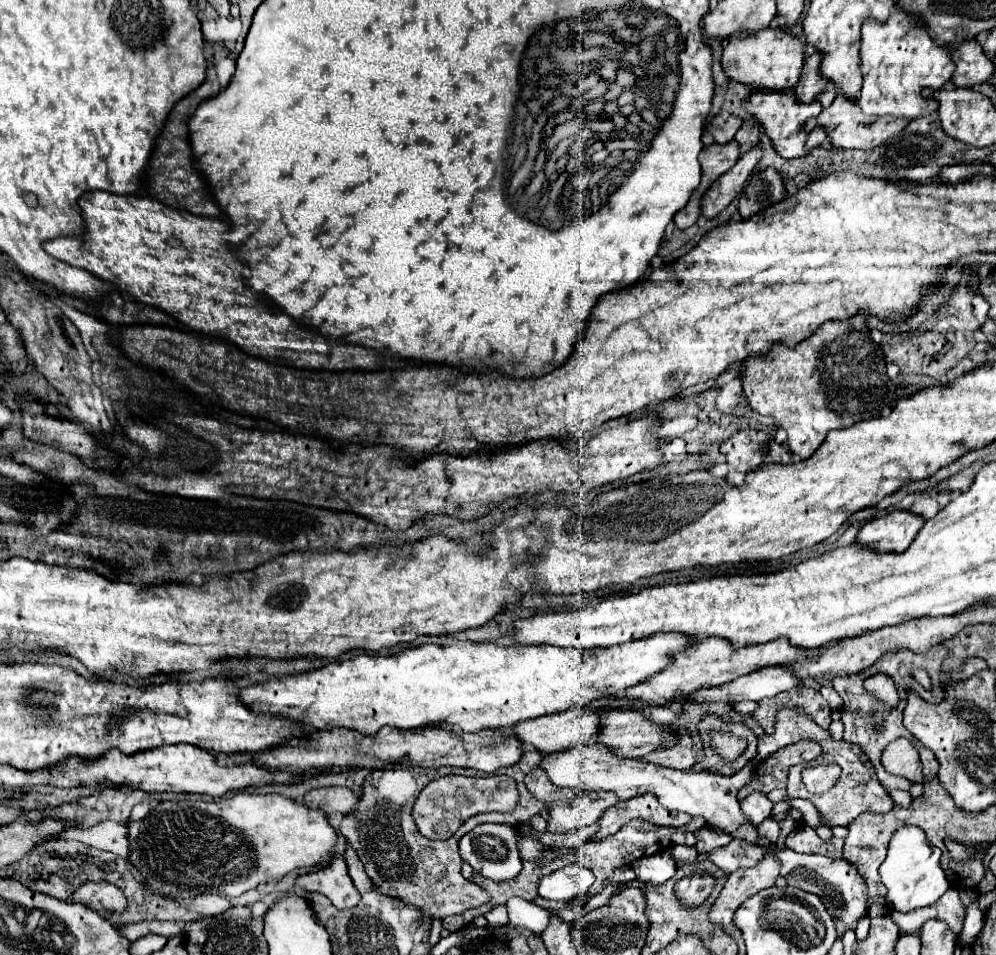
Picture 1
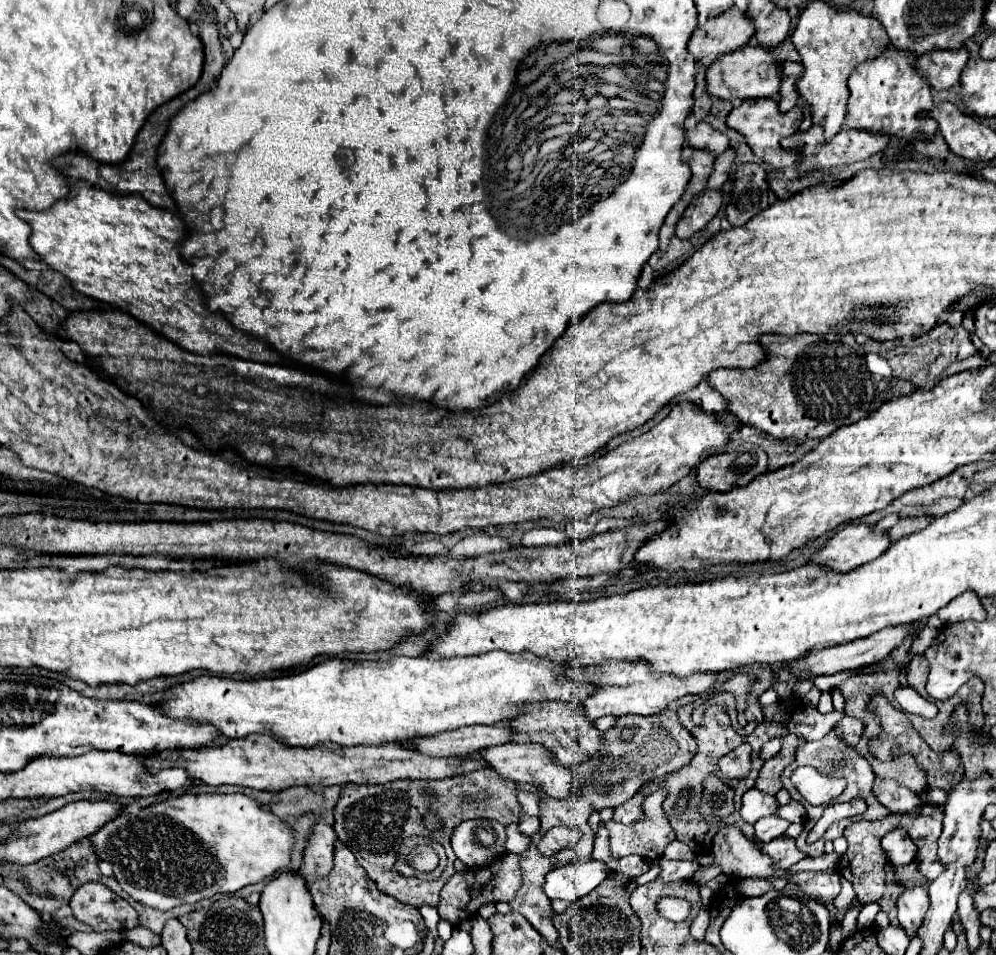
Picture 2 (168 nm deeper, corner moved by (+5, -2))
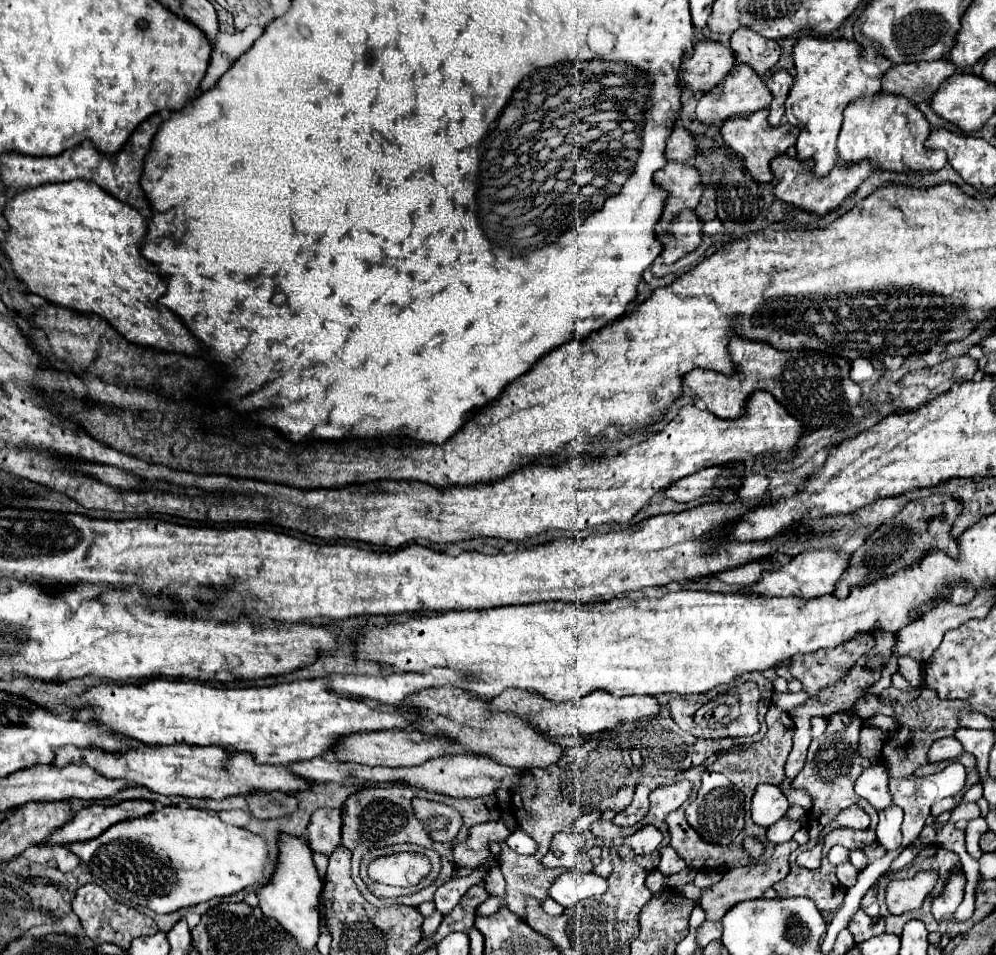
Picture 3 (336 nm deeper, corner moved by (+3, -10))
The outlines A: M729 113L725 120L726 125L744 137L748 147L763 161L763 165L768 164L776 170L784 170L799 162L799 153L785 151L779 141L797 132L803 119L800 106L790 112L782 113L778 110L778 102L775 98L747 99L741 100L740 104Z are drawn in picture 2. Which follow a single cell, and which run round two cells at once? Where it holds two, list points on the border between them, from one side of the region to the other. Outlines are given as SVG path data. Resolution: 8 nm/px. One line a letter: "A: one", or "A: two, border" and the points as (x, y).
A: one

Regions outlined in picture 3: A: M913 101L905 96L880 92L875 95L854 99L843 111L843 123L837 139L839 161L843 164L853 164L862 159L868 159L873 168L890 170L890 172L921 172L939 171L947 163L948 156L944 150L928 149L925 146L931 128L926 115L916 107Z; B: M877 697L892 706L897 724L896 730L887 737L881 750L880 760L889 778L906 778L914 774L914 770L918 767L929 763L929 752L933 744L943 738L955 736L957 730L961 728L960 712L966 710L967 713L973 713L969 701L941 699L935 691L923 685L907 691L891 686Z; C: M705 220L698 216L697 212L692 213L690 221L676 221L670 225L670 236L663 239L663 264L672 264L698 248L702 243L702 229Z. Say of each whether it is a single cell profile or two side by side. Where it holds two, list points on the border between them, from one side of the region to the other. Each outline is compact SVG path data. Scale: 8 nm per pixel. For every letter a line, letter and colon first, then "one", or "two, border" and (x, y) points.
A: one
B: one
C: one

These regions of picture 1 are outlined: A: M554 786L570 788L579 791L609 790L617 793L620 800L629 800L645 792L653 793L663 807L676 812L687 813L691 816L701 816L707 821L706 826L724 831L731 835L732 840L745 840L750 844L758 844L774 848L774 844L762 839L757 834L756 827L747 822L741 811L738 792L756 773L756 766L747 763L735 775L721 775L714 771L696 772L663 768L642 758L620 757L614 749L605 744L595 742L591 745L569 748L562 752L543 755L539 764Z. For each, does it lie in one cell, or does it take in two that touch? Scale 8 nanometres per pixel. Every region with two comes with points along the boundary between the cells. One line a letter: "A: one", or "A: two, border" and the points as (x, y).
A: one

